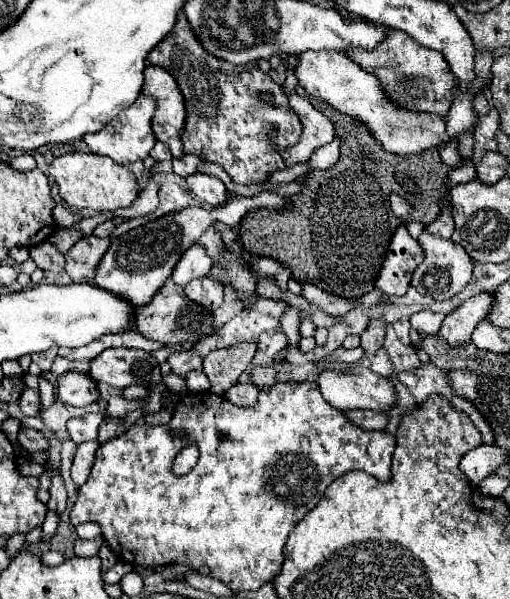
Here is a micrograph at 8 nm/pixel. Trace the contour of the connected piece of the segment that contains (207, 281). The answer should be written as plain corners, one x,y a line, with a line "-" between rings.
201,277
197,281
189,281
189,285
185,287
185,295
191,301
215,311
223,303
225,287
219,281
213,281
213,277

